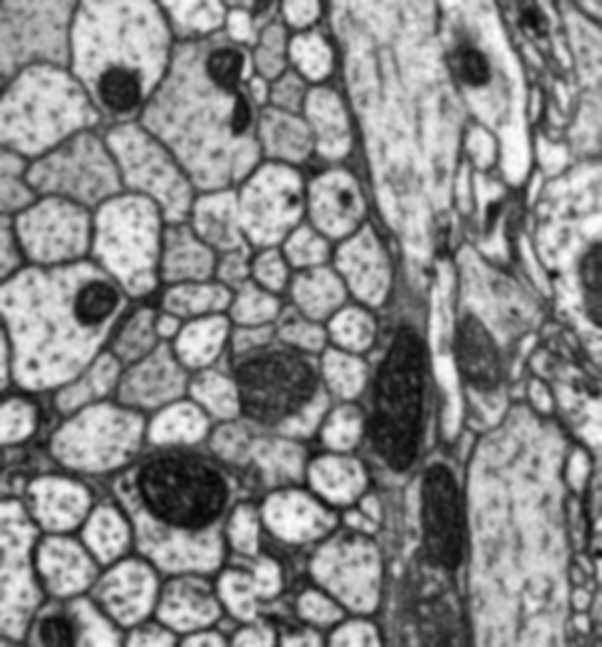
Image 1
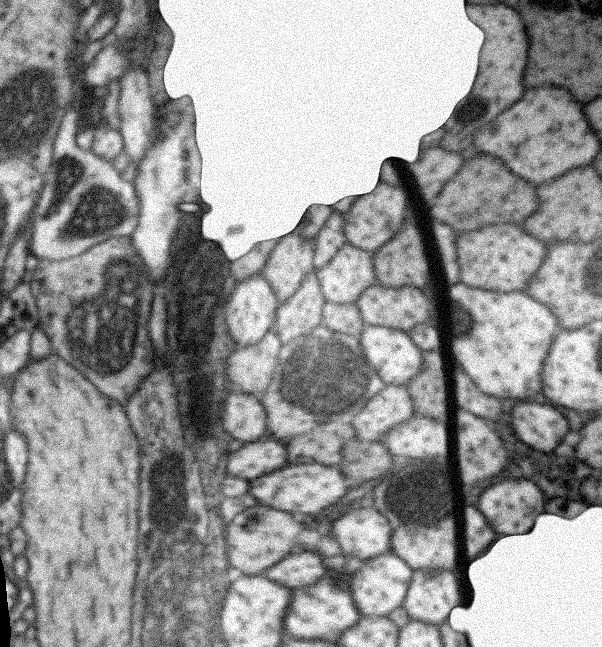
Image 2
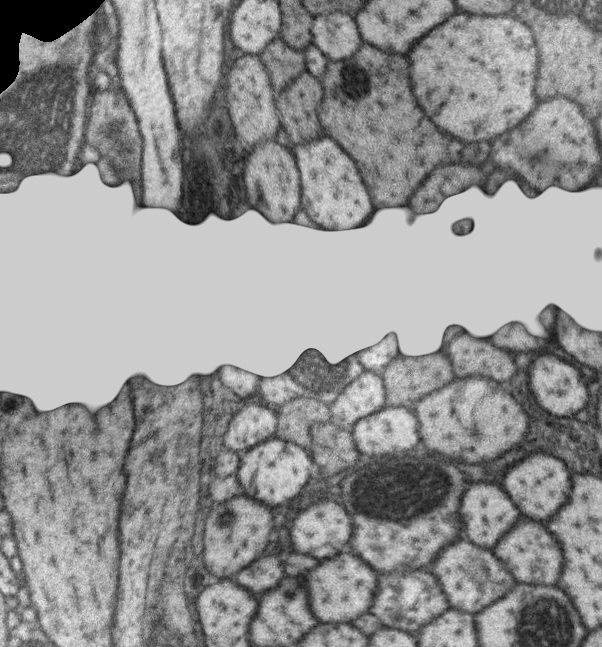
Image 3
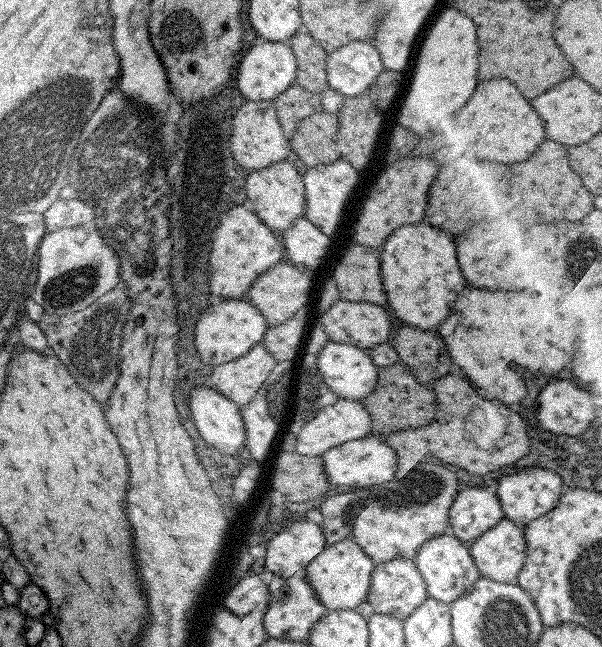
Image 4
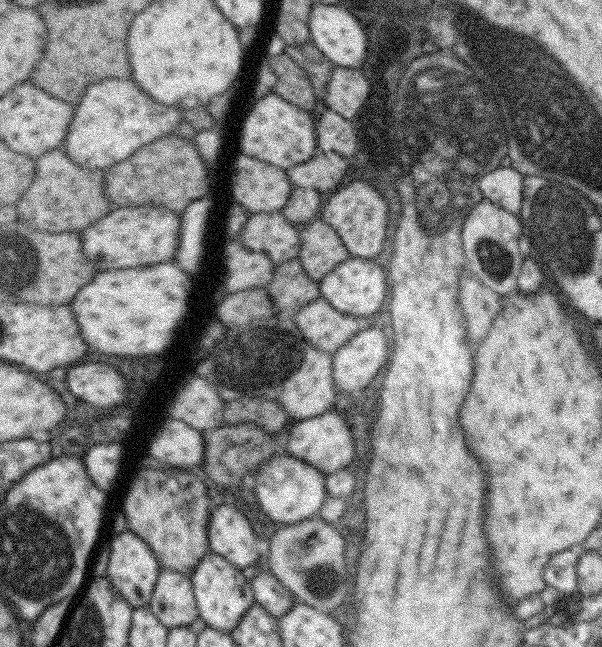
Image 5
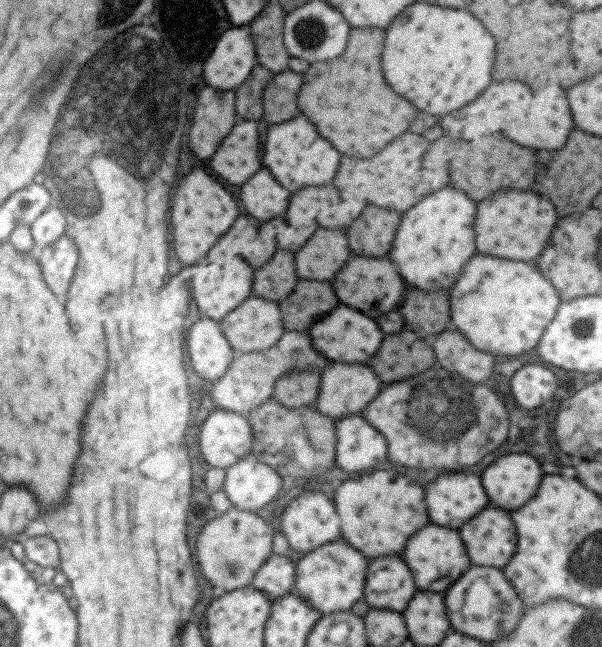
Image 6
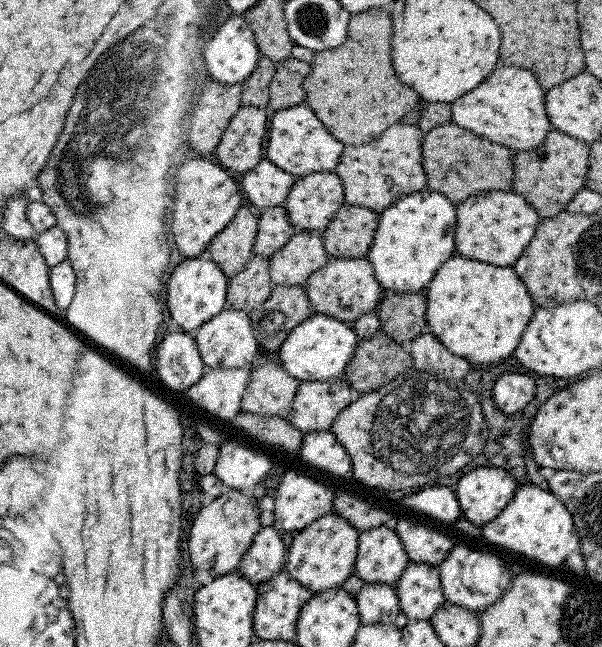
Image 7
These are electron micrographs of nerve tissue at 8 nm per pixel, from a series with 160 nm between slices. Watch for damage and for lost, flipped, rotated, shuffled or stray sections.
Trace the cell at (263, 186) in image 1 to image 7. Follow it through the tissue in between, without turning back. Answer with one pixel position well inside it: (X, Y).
(298, 143)

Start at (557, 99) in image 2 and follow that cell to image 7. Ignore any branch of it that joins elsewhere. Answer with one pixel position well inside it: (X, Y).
(507, 107)

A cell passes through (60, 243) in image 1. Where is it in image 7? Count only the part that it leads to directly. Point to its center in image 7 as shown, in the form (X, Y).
(496, 227)

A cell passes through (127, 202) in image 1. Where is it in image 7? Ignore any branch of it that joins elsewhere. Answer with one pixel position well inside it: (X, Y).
(414, 235)

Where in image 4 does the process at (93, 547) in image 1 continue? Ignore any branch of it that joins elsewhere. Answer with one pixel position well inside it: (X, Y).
(475, 510)

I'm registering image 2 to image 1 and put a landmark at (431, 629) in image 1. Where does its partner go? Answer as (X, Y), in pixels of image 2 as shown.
(176, 591)

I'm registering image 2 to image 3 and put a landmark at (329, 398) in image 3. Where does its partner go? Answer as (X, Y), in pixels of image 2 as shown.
(341, 415)

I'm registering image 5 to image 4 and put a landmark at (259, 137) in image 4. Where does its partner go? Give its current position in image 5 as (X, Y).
(346, 98)

